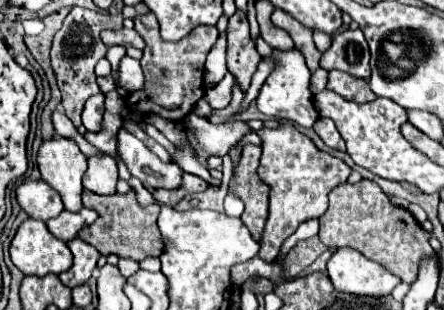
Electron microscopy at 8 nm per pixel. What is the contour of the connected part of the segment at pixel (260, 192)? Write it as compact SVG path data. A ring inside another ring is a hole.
M246 144L242 148L240 164L236 168L236 178L234 178L234 192L244 200L246 210L240 216L246 228L250 230L252 238L256 242L262 240L264 224L268 218L268 186L258 178L258 162L260 162L260 146Z

